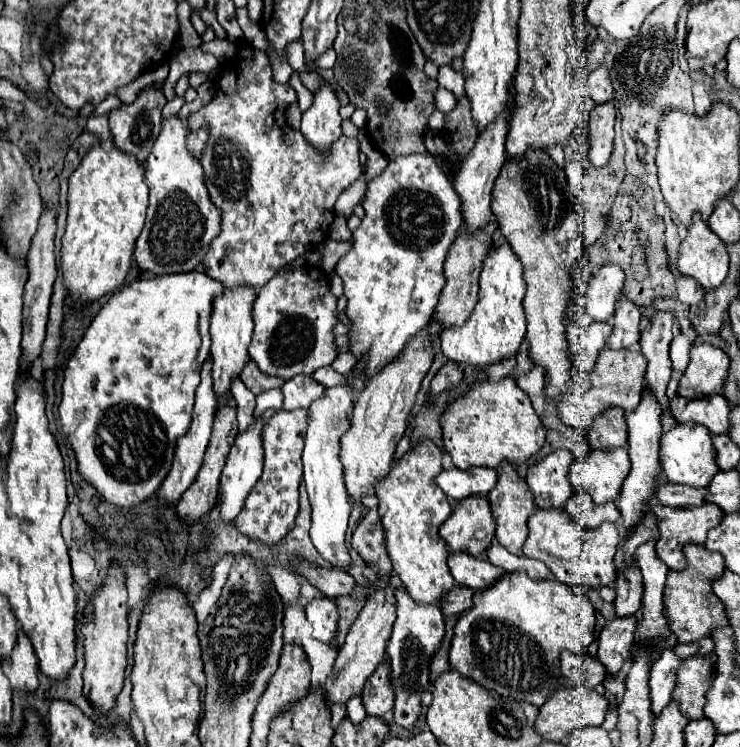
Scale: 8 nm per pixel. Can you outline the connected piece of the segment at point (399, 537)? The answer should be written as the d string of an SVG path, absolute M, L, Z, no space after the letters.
M423 438L417 446L395 460L391 472L375 484L375 496L379 500L377 510L385 528L385 548L393 562L393 570L401 578L407 592L421 604L439 602L443 592L455 586L455 580L447 568L447 544L437 534L439 526L453 512L447 496L435 484L435 476L443 470L441 456L443 450Z

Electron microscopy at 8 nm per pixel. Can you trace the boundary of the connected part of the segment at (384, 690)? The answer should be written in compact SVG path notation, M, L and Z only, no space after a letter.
M385 658L365 682L363 694L361 694L367 714L379 716L379 718L383 718L383 714L391 710L395 702L395 694L391 686L391 668L387 666L389 666L389 660Z

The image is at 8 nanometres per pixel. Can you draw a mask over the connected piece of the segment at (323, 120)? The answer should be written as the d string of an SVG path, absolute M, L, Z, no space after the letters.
M321 80L319 88L313 92L313 104L303 112L301 132L315 148L329 148L331 142L341 136L339 100L327 80Z

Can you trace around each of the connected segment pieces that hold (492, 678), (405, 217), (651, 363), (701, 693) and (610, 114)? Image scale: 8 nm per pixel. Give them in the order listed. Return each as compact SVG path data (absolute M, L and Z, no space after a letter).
M521 570L507 572L493 586L473 594L471 610L463 612L455 624L449 662L457 672L469 676L477 684L497 692L499 696L543 706L545 700L555 692L549 682L559 680L561 652L569 650L573 654L585 654L595 638L593 626L595 608L587 598L573 594L567 584L559 580L533 580Z
M425 152L425 154L407 154L407 156L397 156L397 158L393 158L393 160L387 164L387 168L383 170L383 174L375 176L375 178L369 182L369 188L367 188L367 194L365 194L365 200L363 200L361 206L365 208L365 216L363 216L363 220L361 220L361 226L353 232L353 246L351 246L351 250L349 250L347 254L341 256L341 260L339 260L337 266L335 266L335 272L343 278L343 284L345 284L345 290L343 290L343 292L345 292L345 296L347 296L347 310L345 310L345 312L347 312L347 316L349 316L351 322L353 322L351 334L349 334L349 338L351 338L351 340L349 340L349 350L357 356L357 360L361 360L363 354L369 354L369 362L367 362L367 366L365 366L365 378L367 378L367 376L373 376L375 372L379 372L379 368L383 368L383 364L389 364L395 356L399 356L399 352L403 352L407 340L409 340L411 336L415 336L415 332L419 332L421 328L425 328L427 322L431 320L433 310L435 310L435 306L437 306L437 302L439 302L439 294L441 294L441 290L443 290L443 286L445 286L443 262L445 262L445 256L447 256L447 252L449 252L449 246L453 244L453 240L455 240L455 236L457 236L457 230L459 230L459 226L461 226L463 216L461 216L461 200L459 200L457 192L453 190L449 176L441 170L441 166L437 164L435 156L431 156L431 154L427 154L427 152Z
M655 312L651 318L651 324L641 330L641 352L647 358L647 372L645 372L645 384L659 396L659 404L663 404L663 410L669 412L669 398L665 396L667 380L671 376L671 360L667 356L667 348L673 336L673 324L675 314L673 312Z
M713 653L691 656L691 658L683 660L677 670L677 682L675 682L675 690L673 690L671 698L679 704L681 714L687 716L689 720L703 718L705 692L707 692L707 684L711 684L714 656Z
M613 102L599 104L591 110L587 120L587 146L589 146L589 160L597 168L609 162L613 148L613 124L615 124Z

